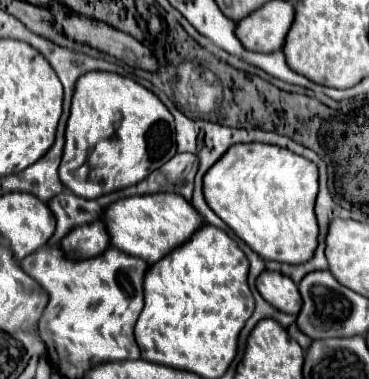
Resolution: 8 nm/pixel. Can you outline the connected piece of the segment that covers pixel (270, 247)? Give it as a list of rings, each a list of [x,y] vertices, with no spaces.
[[[251,142],[231,146],[205,174],[203,194],[209,208],[263,260],[277,260],[287,264],[301,264],[313,256],[317,248],[317,220],[315,220],[315,196],[317,196],[319,172],[313,162],[303,156],[291,154],[279,146]]]

